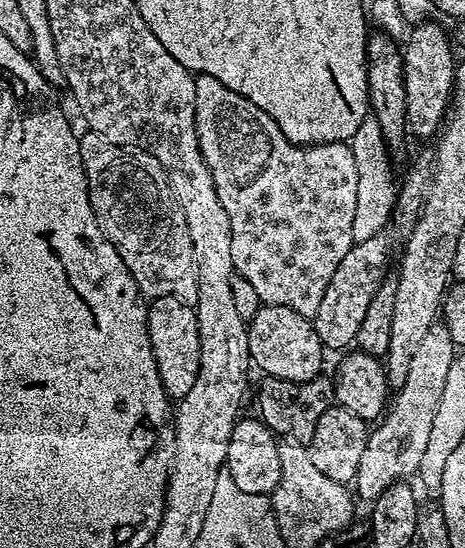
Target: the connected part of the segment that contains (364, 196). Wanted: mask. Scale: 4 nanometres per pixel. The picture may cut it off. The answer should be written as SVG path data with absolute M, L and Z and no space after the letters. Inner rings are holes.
M367 117L363 125L351 140L355 170L359 173L357 192L355 192L355 221L351 225L354 243L367 241L367 237L382 234L390 226L393 218L393 207L397 204L398 180L393 180L393 163L389 146L385 144L383 129L379 129L379 121Z

